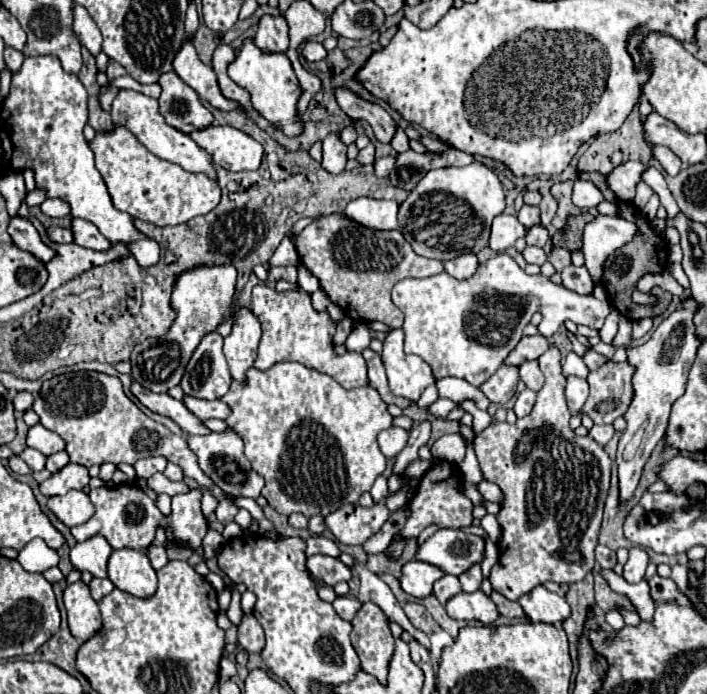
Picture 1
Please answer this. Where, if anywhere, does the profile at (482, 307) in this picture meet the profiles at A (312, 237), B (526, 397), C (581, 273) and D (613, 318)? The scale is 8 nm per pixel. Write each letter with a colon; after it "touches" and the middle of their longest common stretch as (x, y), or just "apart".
A: touches (404, 279)
B: apart
C: touches (575, 291)
D: touches (605, 319)

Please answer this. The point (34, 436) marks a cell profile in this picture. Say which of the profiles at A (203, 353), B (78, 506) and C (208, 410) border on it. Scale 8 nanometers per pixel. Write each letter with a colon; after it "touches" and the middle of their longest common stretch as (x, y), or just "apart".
A: apart
B: apart
C: apart

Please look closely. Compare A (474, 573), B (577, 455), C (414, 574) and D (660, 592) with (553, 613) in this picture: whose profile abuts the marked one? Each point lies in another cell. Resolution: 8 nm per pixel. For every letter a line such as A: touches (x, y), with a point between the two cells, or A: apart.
A: apart
B: touches (529, 590)
C: apart
D: apart

